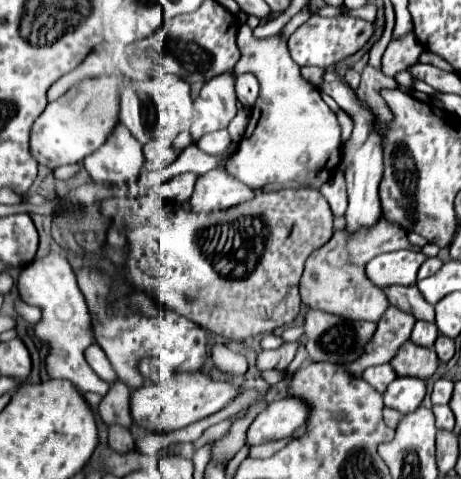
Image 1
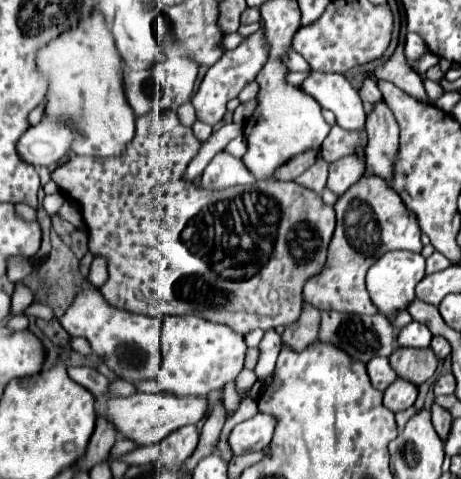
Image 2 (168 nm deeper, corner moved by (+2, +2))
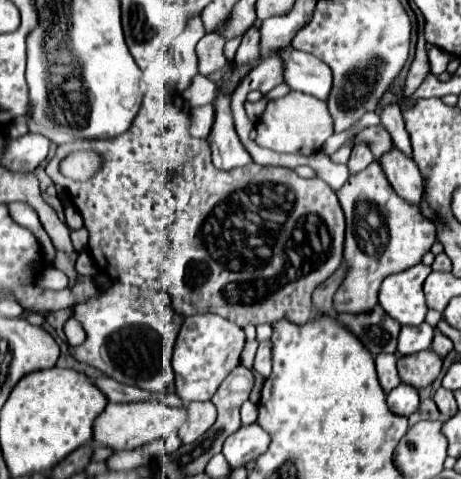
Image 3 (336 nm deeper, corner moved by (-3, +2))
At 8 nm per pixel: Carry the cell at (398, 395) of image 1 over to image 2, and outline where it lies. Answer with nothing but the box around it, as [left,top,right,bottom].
[384,379,418,413]

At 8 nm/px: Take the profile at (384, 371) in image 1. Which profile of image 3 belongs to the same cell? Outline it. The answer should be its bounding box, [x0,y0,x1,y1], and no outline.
[375,353,401,393]

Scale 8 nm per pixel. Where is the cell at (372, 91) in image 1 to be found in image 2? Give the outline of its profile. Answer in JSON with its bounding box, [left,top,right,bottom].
[366,101,398,183]

